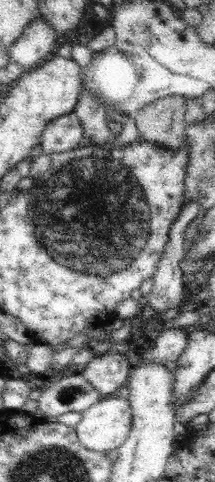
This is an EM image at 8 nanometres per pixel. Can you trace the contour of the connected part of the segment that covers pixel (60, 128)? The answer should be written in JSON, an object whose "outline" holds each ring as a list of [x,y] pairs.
{"outline":[[[75,112],[51,121],[41,134],[42,154],[67,152],[78,147],[83,138],[83,125]]]}

